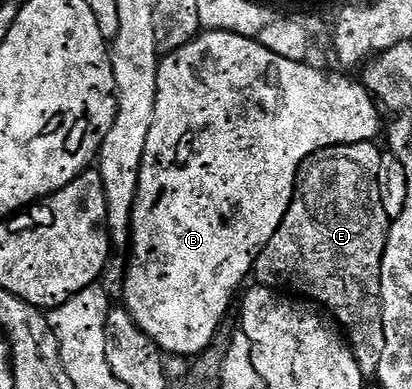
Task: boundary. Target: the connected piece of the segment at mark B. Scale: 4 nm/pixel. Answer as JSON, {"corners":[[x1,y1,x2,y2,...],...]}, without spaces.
{"corners":[[209,30,201,33,200,37,196,38,190,44,183,47,181,50,176,50,175,53,167,55,160,63,160,71,158,72,158,92,156,93,156,103,154,104,154,120,150,128,150,136,146,144,146,152,144,153,144,165,141,167,140,188,136,198,136,207,132,210,134,219,134,229,130,234,130,247,132,246,132,259,128,262,128,275,124,278,124,302,123,305,128,312,136,320,137,323,155,341,159,344,165,355,172,354,192,354,198,356,204,351,208,345,214,340,214,336,221,333,224,322,224,317,228,314,228,305,232,302,232,297,245,285,244,277,249,273,253,273,256,265,256,257,260,255,261,250,268,245,268,242,274,236,274,232,278,232,278,228,282,224,282,220,286,216,286,212,290,208,293,198,296,197,296,169,303,167,313,156,319,155,327,146,340,146,336,148,348,148,344,146,352,146,355,142,368,142,376,134,376,110,378,111,378,103,372,97,367,85,361,84,359,81,351,82,348,78,343,78,340,74,323,74,320,70,315,70,314,67,308,66,307,61,295,62,294,60,286,60,282,56,278,56,274,52,270,52,256,38,247,38,241,34,231,34,228,30]]}

